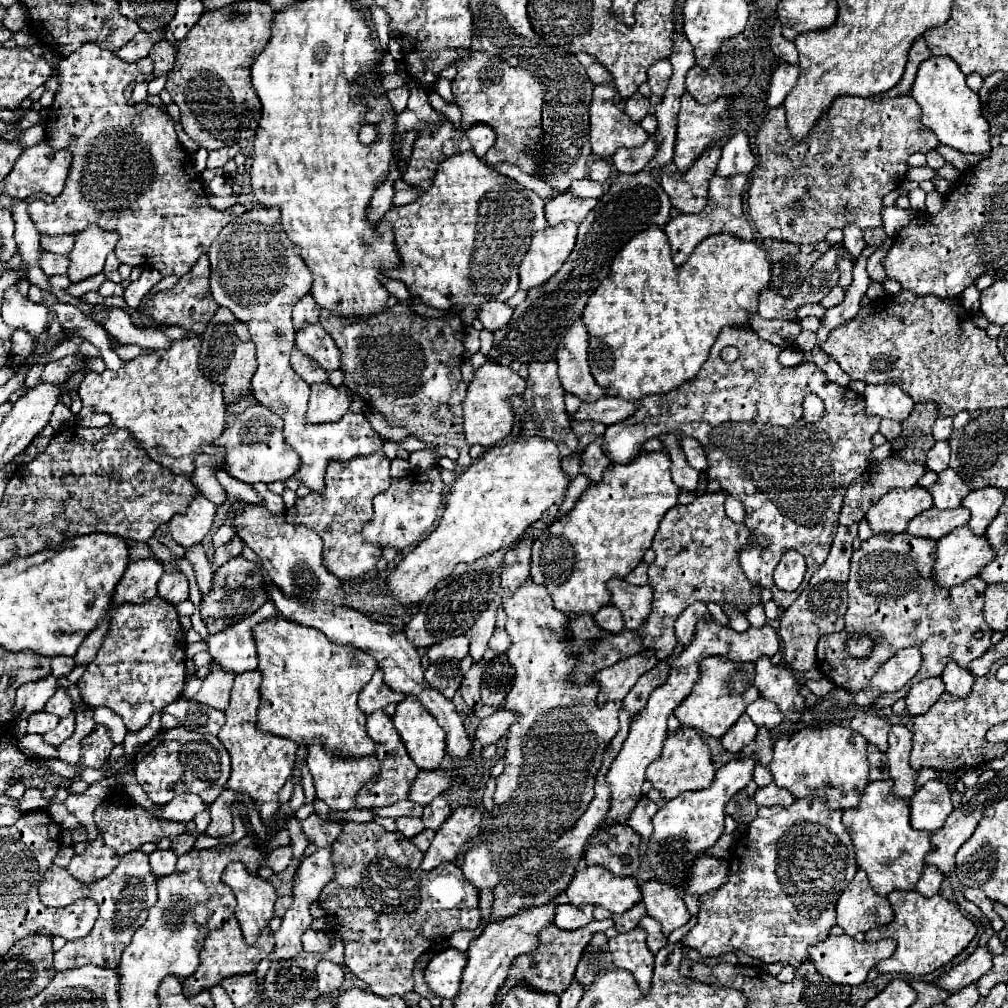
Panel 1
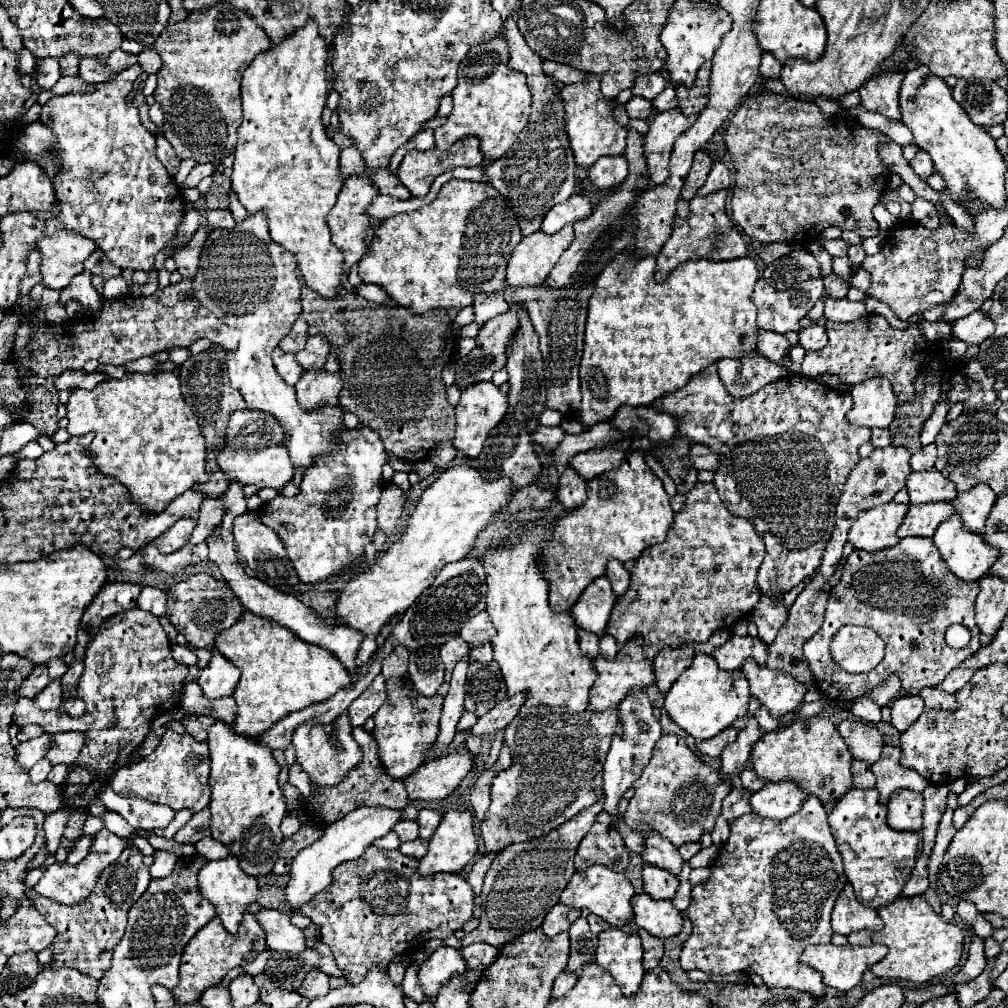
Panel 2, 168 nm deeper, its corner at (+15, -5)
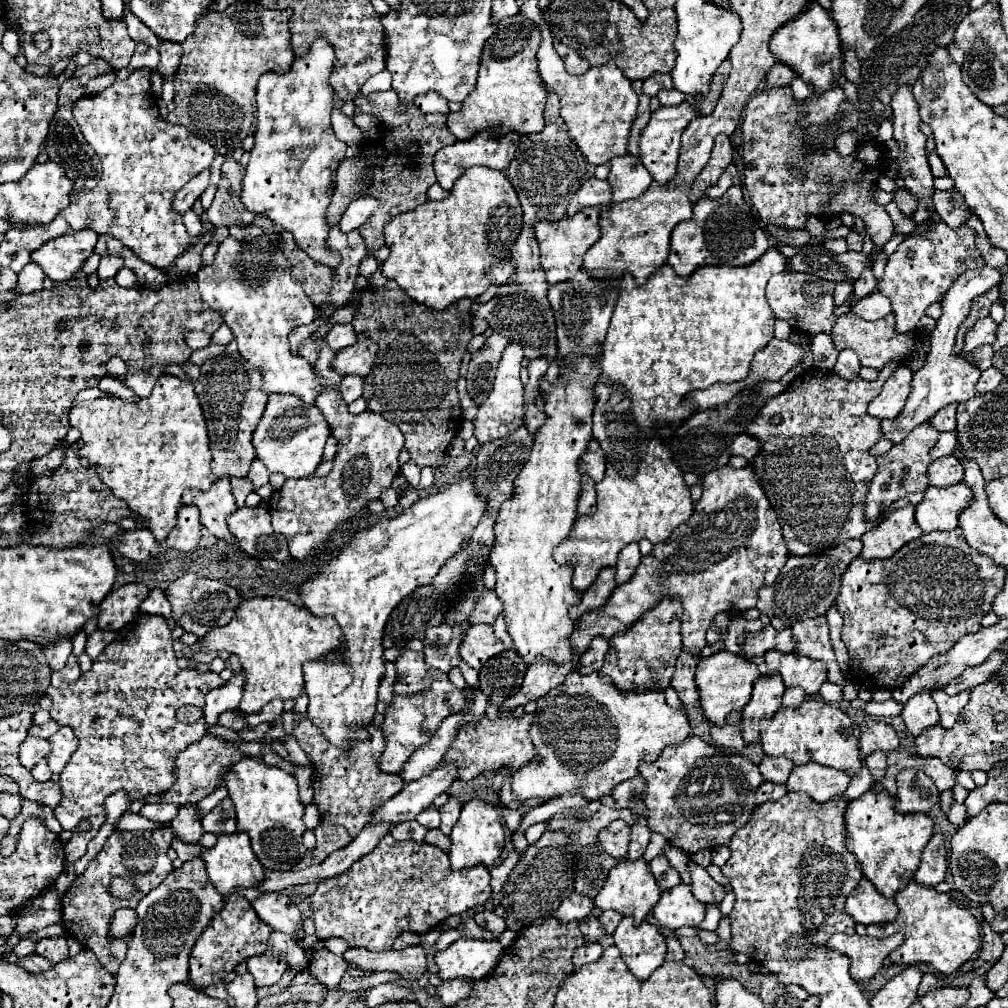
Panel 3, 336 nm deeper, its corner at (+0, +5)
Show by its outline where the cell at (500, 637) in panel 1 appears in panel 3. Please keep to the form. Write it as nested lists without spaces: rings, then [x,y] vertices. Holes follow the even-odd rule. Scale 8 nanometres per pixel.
[[[483,591],[477,599],[477,607],[469,617],[469,623],[485,623],[485,625],[493,625],[497,615],[503,611],[503,603],[495,597],[495,591]]]

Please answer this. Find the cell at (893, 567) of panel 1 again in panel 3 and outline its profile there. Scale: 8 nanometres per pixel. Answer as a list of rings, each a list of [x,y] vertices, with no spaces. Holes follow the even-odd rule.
[[[959,527],[953,531],[925,533],[899,549],[895,557],[875,561],[875,565],[867,565],[867,561],[857,557],[851,563],[851,569],[847,569],[847,575],[843,575],[837,601],[837,611],[845,619],[841,639],[851,657],[851,681],[873,691],[879,687],[895,689],[903,685],[923,661],[929,661],[935,653],[943,653],[943,649],[951,649],[963,635],[981,629],[981,619],[991,611],[993,599],[1003,589],[1005,577],[1007,569],[971,549]]]

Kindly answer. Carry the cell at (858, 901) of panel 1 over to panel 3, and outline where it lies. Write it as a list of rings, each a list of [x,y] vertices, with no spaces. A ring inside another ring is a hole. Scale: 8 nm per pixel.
[[[865,877],[857,883],[845,903],[847,913],[855,919],[855,923],[871,925],[871,923],[887,923],[897,917],[895,899],[887,899],[877,893],[875,885]]]

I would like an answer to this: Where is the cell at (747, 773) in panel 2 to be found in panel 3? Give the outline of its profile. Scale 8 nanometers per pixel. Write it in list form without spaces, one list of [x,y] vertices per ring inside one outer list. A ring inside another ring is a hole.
[[[765,757],[759,763],[759,769],[765,781],[773,781],[773,783],[785,783],[793,767],[795,767],[793,761],[787,757]]]

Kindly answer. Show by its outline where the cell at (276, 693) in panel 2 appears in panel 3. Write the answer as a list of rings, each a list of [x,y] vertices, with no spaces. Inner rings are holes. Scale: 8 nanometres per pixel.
[[[255,597],[241,601],[233,619],[225,627],[211,629],[205,637],[201,637],[191,647],[189,657],[193,657],[197,651],[227,651],[237,655],[245,673],[239,709],[243,713],[257,713],[275,697],[295,699],[303,691],[301,665],[307,659],[319,659],[341,645],[343,635],[333,617],[315,617],[307,609],[297,607],[287,599]]]

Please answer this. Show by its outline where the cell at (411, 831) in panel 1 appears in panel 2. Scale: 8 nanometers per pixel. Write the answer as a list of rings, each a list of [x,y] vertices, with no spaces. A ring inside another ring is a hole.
[[[402,819],[392,827],[392,831],[400,837],[400,841],[412,841],[418,837],[418,823]]]

